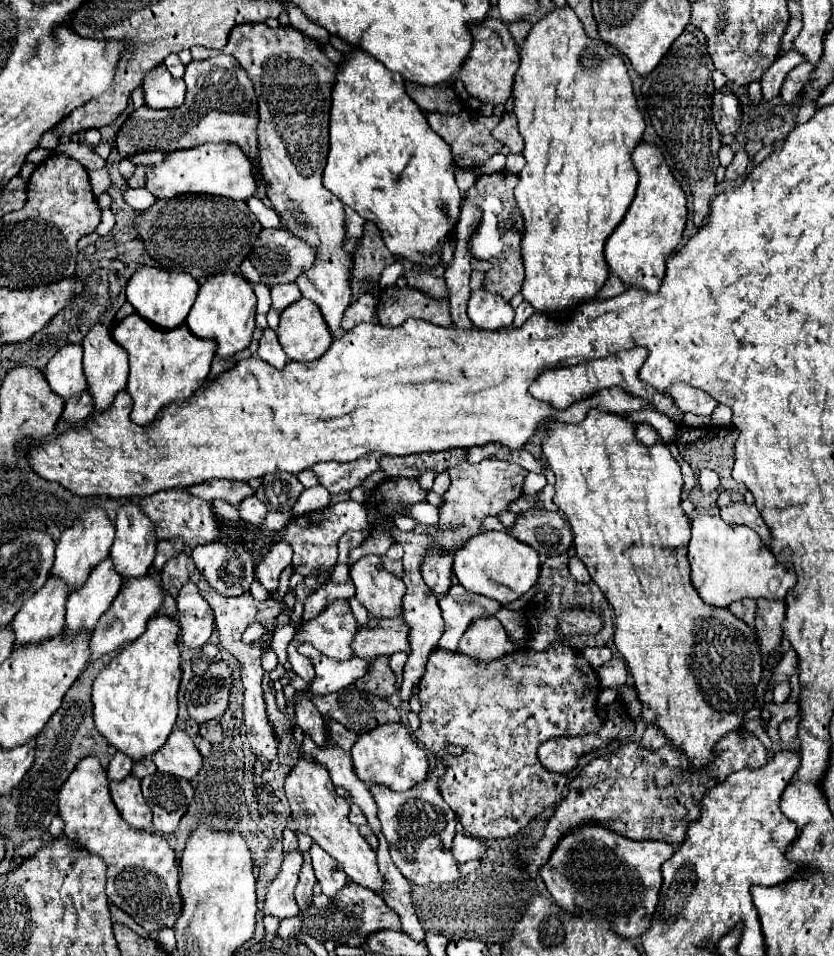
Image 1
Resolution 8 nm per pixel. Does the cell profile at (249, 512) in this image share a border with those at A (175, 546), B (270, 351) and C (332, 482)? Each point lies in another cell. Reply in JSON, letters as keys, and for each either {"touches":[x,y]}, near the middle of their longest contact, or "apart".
{"A":"apart","B":"apart","C":"apart"}

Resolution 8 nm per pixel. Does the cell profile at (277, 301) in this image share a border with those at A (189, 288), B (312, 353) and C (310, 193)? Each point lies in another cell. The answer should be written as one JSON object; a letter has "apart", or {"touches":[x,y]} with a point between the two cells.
{"A":"apart","B":{"touches":[290,304]},"C":{"touches":[298,288]}}

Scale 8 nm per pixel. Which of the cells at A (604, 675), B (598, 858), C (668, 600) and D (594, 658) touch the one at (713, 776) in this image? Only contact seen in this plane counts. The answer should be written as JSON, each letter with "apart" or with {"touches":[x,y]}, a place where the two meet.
{"A":"apart","B":{"touches":[610,830]},"C":{"touches":[712,749]},"D":"apart"}

